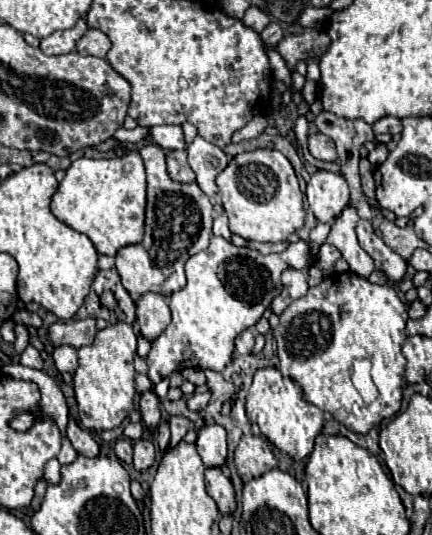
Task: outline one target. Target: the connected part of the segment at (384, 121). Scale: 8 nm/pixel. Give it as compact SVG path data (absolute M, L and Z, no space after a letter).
M386 116L386 118L380 118L378 122L374 122L372 130L374 130L374 134L400 134L402 122L400 122L400 118Z

